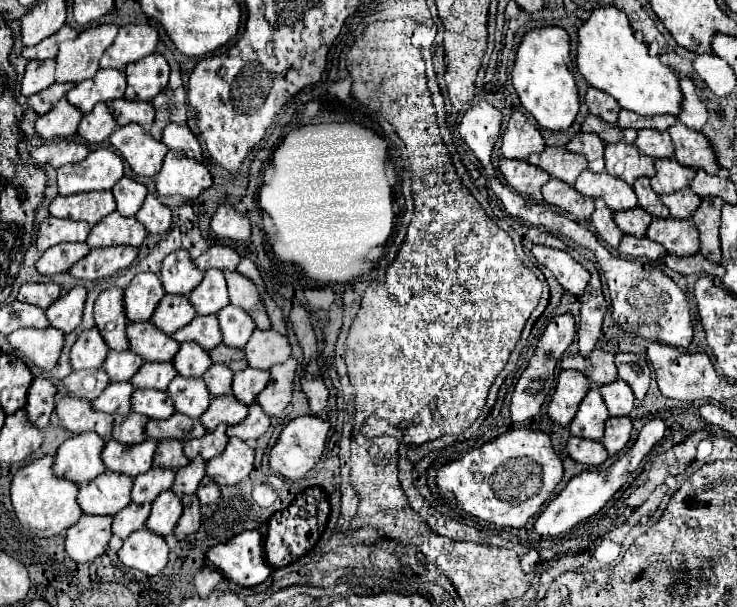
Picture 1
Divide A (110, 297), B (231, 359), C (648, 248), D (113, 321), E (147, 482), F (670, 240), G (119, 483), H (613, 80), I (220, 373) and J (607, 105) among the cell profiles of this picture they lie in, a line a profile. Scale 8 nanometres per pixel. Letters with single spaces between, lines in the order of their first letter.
A D
B
C
E
F
G
H
I
J

